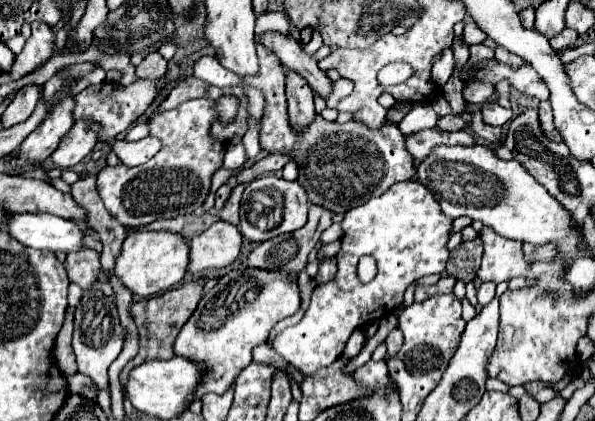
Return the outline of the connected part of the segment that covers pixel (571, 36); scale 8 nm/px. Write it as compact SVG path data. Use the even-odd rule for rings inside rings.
M564 28L556 38L552 38L552 40L550 40L550 46L552 46L554 50L566 50L566 48L572 48L572 46L576 44L576 40L578 40L576 30Z

